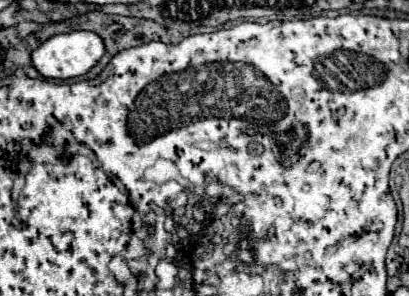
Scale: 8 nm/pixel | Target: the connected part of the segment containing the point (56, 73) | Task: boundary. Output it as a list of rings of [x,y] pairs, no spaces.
[[[72,31],[72,33],[60,33],[52,35],[46,39],[34,53],[32,53],[32,63],[40,71],[42,77],[46,79],[70,79],[70,77],[80,77],[88,73],[104,55],[104,41],[96,33],[90,31]]]

